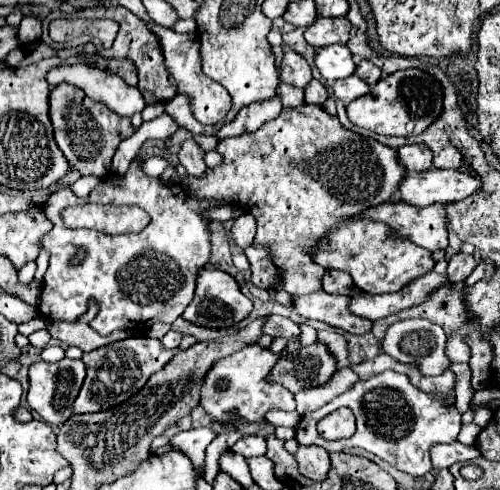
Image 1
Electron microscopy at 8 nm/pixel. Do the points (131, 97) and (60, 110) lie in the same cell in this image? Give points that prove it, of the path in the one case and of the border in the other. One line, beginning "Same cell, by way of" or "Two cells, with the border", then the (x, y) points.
Two cells, with the border (52, 87), (62, 83), (72, 84), (83, 90), (93, 100), (106, 104), (119, 116), (130, 117)

